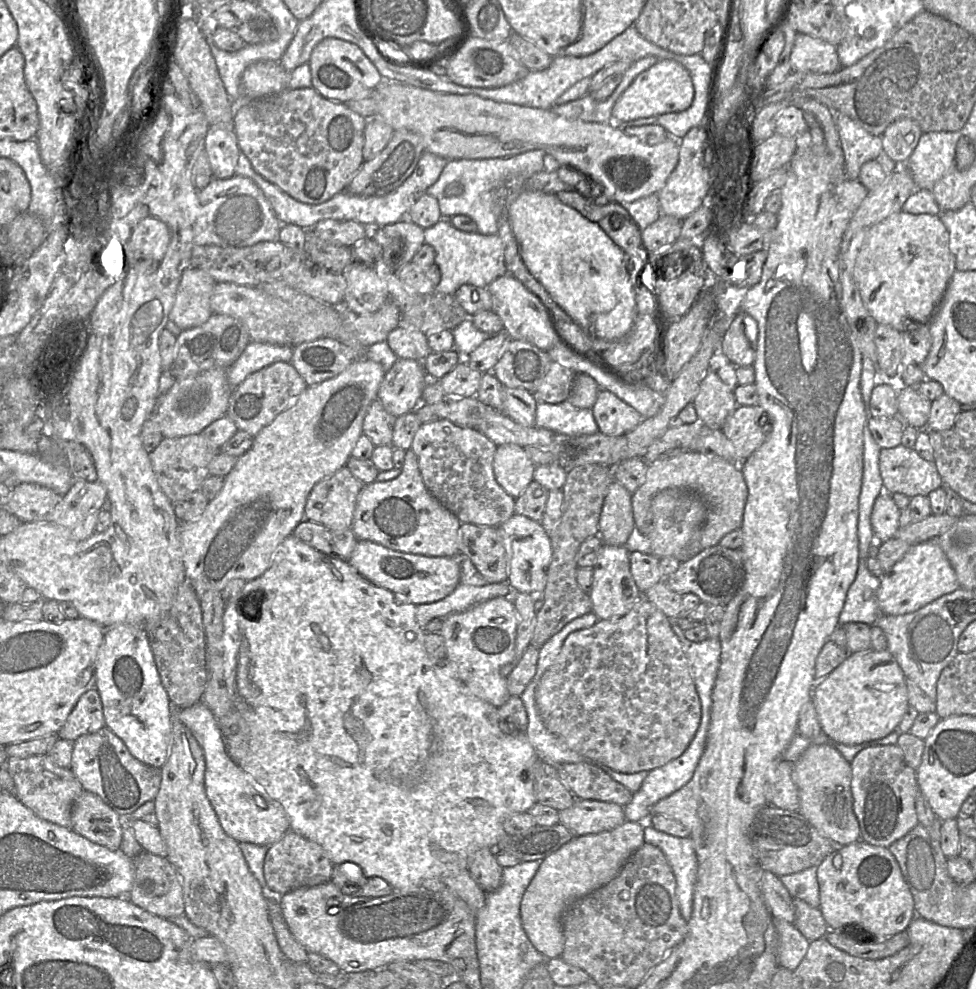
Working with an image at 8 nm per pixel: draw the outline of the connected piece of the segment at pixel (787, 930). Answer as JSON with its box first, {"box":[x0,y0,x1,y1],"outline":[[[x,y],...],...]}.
{"box":[774,918,811,971],"outline":[[[774,918],[774,925],[777,936],[778,964],[794,971],[806,955],[811,942],[794,924]]]}

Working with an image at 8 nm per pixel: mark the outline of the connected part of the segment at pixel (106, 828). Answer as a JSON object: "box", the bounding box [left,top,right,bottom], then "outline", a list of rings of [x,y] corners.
{"box":[71,791,123,851],"outline":[[[83,791],[71,811],[71,829],[86,839],[120,851],[123,818],[99,796]]]}

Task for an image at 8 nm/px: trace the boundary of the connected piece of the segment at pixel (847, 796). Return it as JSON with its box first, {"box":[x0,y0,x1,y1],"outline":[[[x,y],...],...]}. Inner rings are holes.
{"box":[792,745,861,846],"outline":[[[810,745],[795,762],[792,779],[798,789],[800,813],[818,833],[836,846],[861,839],[861,830],[853,811],[850,763],[832,746]]]}

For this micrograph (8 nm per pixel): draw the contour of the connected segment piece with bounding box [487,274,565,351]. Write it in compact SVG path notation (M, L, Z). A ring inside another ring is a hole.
M510 274L495 279L487 286L492 310L503 322L503 330L510 339L525 340L541 350L548 351L556 344L565 345L553 325L552 317L540 299Z

